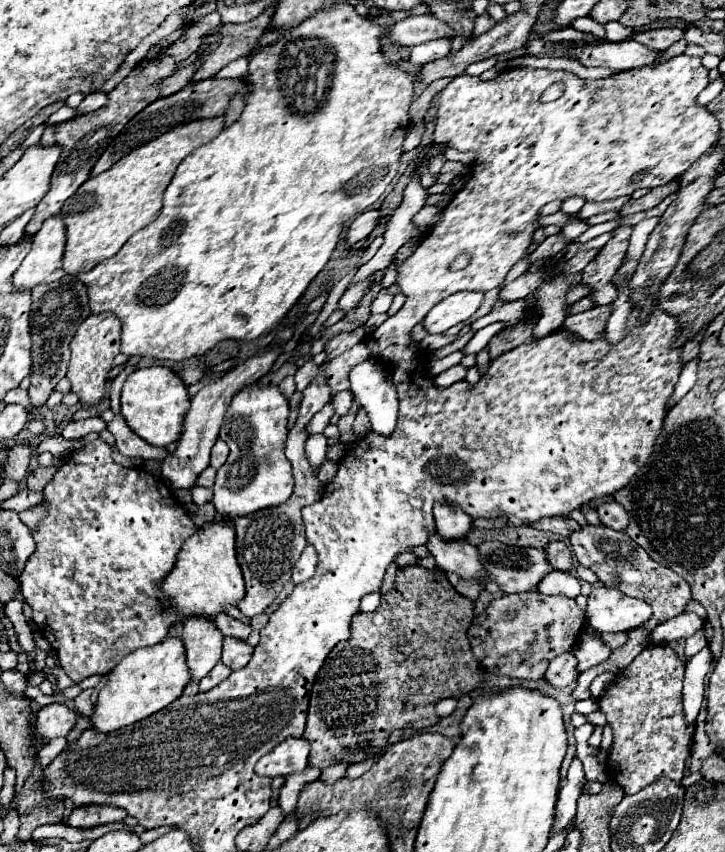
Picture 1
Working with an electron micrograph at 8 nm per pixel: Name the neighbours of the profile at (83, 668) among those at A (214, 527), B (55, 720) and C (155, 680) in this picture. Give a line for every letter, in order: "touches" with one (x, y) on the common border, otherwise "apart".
A: touches (169, 573)
B: apart
C: touches (134, 650)

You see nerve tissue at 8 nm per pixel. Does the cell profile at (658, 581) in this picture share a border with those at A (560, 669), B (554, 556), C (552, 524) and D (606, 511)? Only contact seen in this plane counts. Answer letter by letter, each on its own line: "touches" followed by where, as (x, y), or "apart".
A: apart
B: touches (570, 549)
C: touches (571, 531)
D: touches (611, 527)

